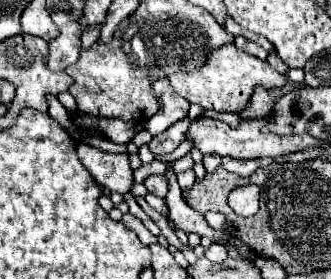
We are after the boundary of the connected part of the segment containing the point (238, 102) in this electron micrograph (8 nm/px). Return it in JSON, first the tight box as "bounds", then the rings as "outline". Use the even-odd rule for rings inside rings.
{"bounds":[170,43,288,111],"outline":[[[234,43],[230,45],[222,45],[218,49],[212,49],[206,55],[204,65],[196,67],[194,71],[180,71],[180,73],[172,73],[170,77],[170,85],[174,89],[174,93],[178,93],[180,97],[188,99],[190,103],[198,103],[204,109],[214,109],[214,111],[242,111],[248,103],[250,103],[250,95],[254,91],[256,85],[264,85],[264,87],[282,87],[288,83],[288,77],[274,71],[266,61],[240,51],[234,47]]]}

